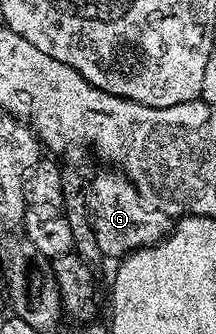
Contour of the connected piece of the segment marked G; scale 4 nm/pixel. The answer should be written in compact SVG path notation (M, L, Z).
M118 172L100 174L92 182L90 190L85 193L88 217L94 230L95 241L103 257L110 256L114 260L123 259L140 247L151 243L153 214L146 209L145 197L137 190L126 176Z

